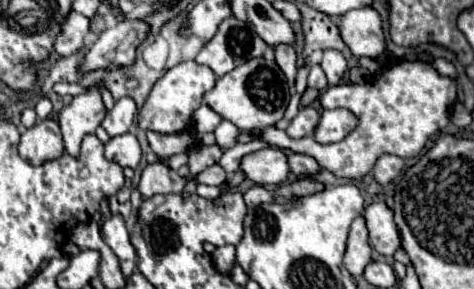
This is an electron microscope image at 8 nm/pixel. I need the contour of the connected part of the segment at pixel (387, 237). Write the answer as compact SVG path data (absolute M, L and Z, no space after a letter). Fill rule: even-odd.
M376 200L366 208L364 218L370 232L370 246L384 256L394 256L400 248L400 234L394 224L392 208L386 202Z

